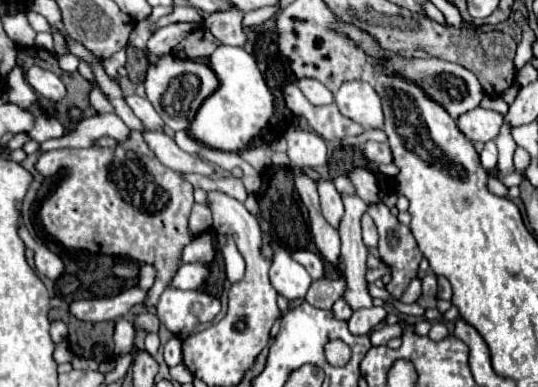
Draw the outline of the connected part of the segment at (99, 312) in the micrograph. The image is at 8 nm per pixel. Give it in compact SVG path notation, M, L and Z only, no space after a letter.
M132 286L118 296L112 298L92 298L92 300L76 300L70 304L70 314L84 322L102 322L116 320L126 316L134 306L146 304L146 290L140 286Z

